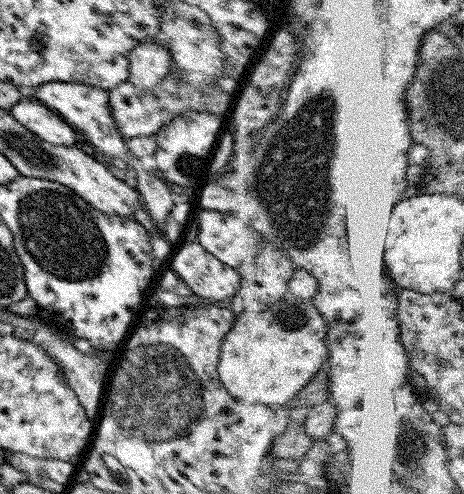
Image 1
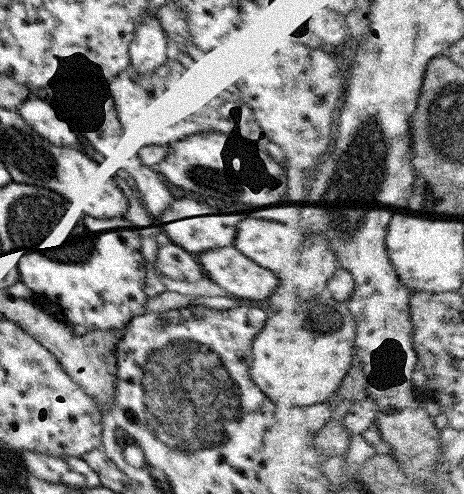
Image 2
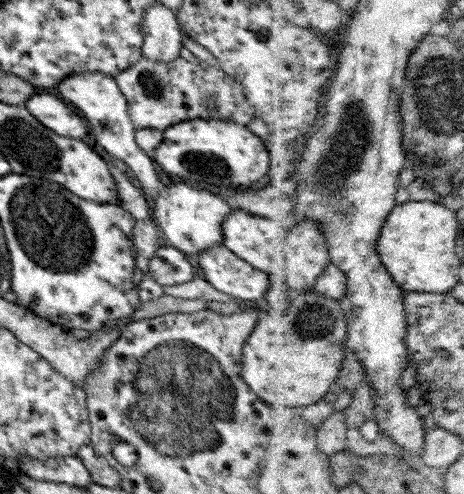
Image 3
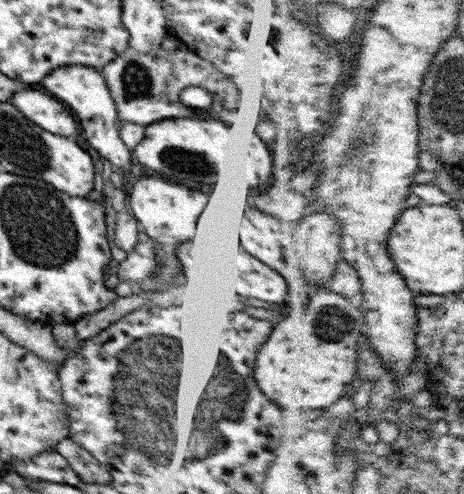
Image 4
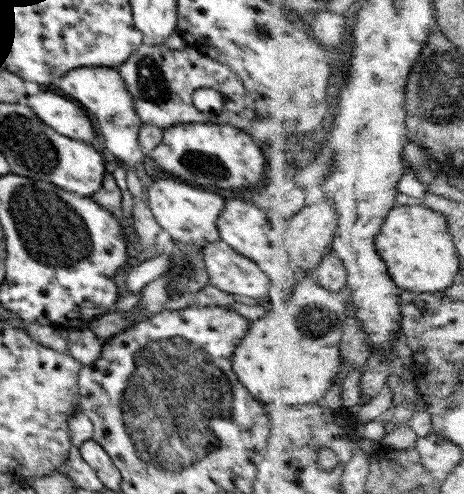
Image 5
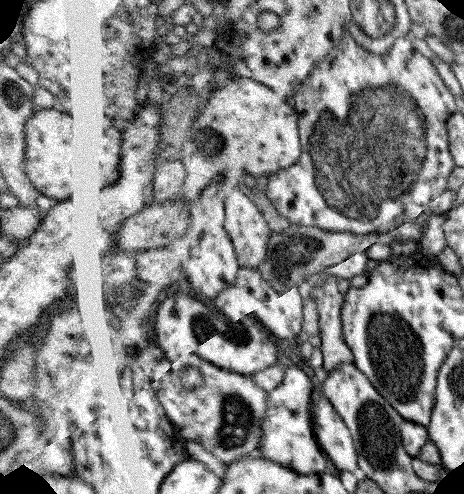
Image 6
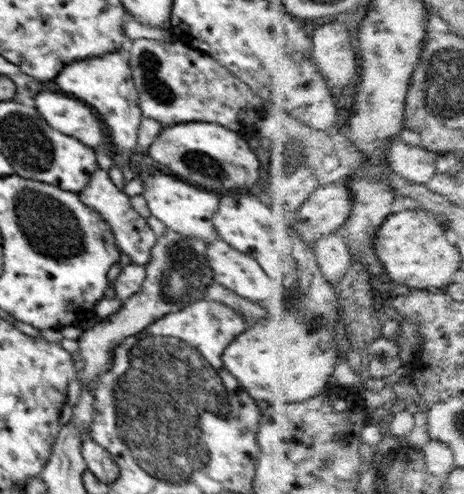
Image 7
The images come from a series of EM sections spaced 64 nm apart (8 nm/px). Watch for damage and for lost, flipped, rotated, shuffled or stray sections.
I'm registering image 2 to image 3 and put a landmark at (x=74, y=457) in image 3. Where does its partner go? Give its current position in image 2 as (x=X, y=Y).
(x=84, y=460)

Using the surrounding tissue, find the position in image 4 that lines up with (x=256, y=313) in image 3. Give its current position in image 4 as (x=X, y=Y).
(x=276, y=317)

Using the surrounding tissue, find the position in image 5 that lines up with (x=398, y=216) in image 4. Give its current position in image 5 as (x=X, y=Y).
(x=387, y=214)

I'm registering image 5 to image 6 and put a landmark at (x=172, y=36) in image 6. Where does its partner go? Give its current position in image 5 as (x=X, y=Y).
(x=401, y=394)

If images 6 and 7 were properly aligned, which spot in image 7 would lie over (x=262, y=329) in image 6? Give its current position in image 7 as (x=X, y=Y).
(x=176, y=176)

